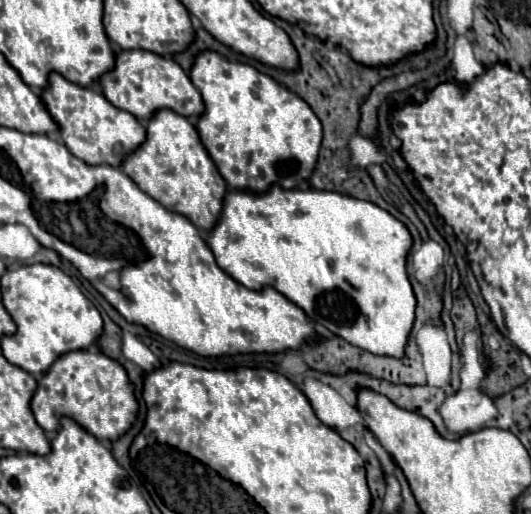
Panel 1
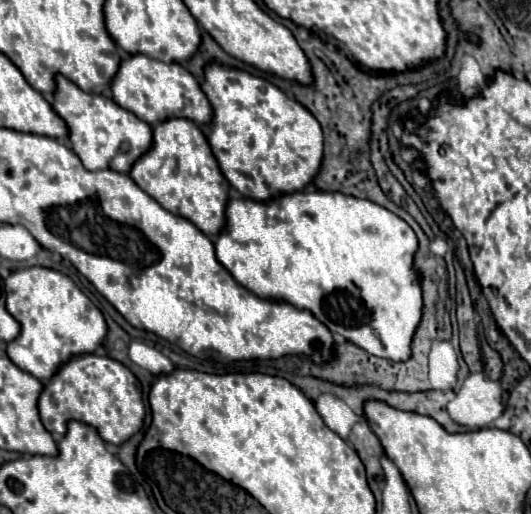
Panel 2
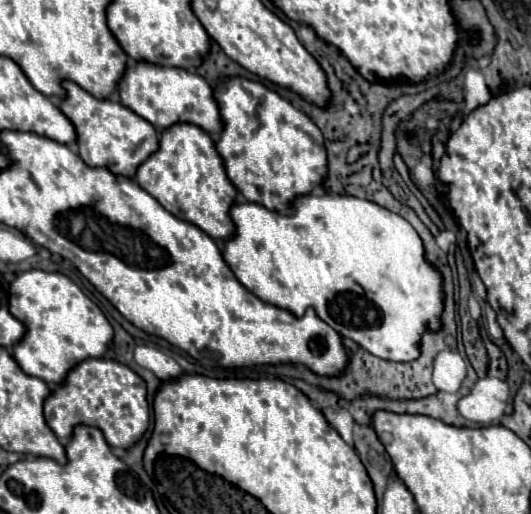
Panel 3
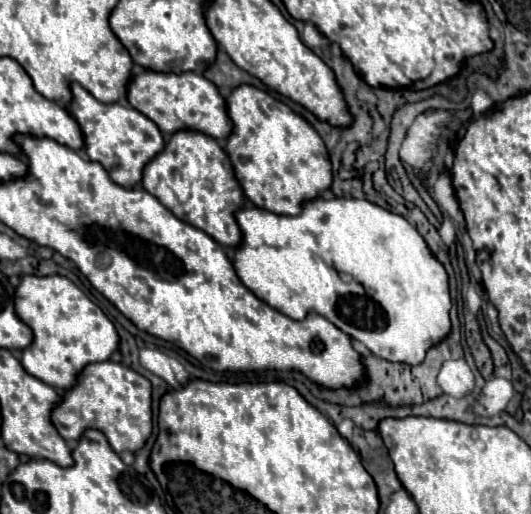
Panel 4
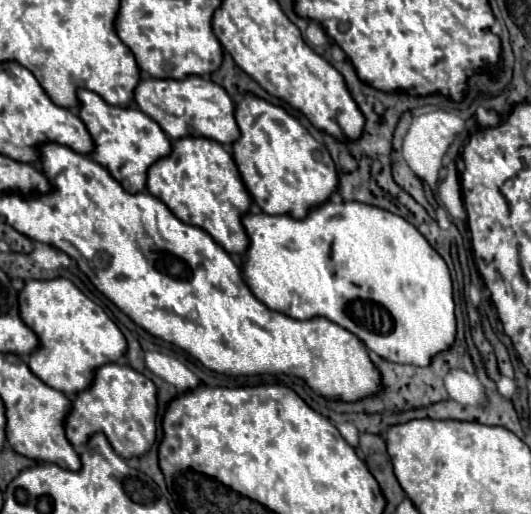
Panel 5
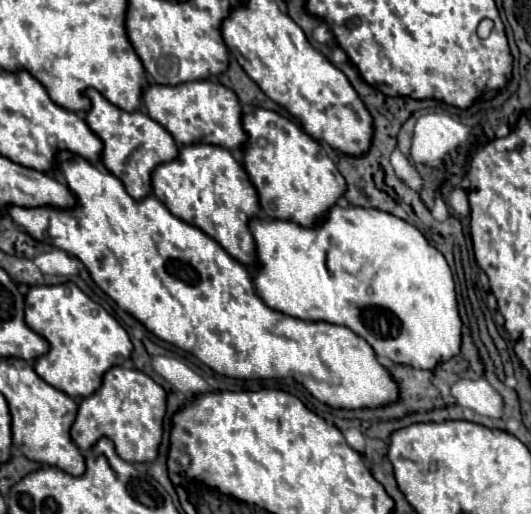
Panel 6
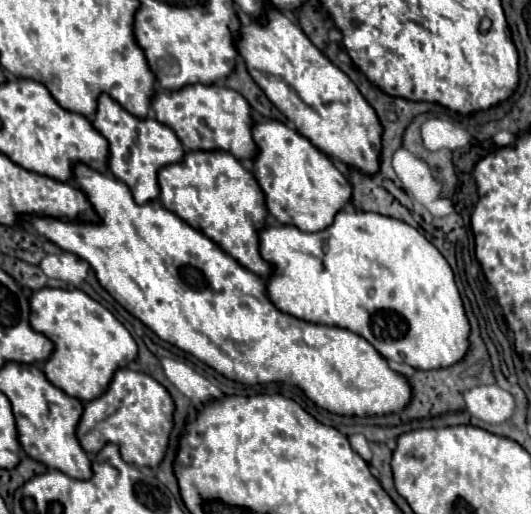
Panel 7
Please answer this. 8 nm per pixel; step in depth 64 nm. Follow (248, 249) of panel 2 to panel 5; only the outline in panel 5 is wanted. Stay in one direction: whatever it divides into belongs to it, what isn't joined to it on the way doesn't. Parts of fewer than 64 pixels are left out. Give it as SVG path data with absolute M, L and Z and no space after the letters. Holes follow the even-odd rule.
M324 202L310 208L300 220L246 212L242 224L250 240L242 258L242 276L254 296L268 308L296 320L324 316L358 336L380 358L398 364L426 366L434 354L454 342L456 318L448 266L404 218L370 204Z

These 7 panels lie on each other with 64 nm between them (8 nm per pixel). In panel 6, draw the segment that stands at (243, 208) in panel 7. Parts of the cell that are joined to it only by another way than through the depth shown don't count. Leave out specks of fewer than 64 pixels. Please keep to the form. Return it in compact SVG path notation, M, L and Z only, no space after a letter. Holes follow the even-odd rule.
M214 144L182 146L172 162L154 168L152 192L166 204L166 208L170 208L170 212L174 212L174 216L202 228L202 232L218 240L230 256L244 264L254 264L254 238L248 230L248 220L260 210L258 196L248 174L230 150Z

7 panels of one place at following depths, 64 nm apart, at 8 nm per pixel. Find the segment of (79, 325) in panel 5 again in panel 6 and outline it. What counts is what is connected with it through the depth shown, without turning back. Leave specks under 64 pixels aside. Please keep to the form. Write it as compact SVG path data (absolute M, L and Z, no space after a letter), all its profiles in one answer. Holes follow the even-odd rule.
M74 282L56 286L30 286L26 294L26 324L48 340L50 350L36 358L34 370L50 386L72 398L90 396L100 388L108 368L130 358L132 342L126 330L96 302L92 302Z

